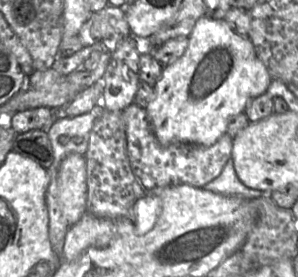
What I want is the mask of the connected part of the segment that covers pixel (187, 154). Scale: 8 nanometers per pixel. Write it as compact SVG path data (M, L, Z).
M132 103L122 112L131 168L146 191L180 184L203 188L221 174L226 162L231 158L233 138L228 133L211 146L194 143L162 145L154 134L145 108Z

